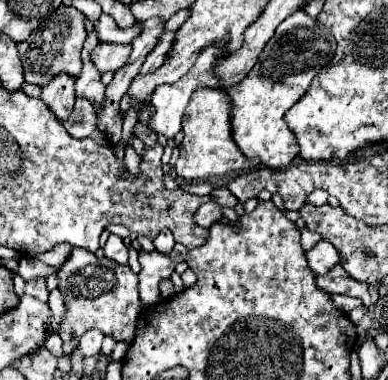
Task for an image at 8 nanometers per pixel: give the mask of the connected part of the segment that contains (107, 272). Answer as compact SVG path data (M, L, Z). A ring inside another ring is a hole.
M74 248L72 256L62 264L62 270L56 274L60 278L60 292L66 302L66 316L62 320L62 342L64 354L70 354L80 336L86 330L102 330L102 334L112 336L114 340L132 342L136 332L136 320L140 314L140 296L138 296L138 276L130 266L116 264L108 258L96 258L88 250ZM72 278L72 286L70 286Z

